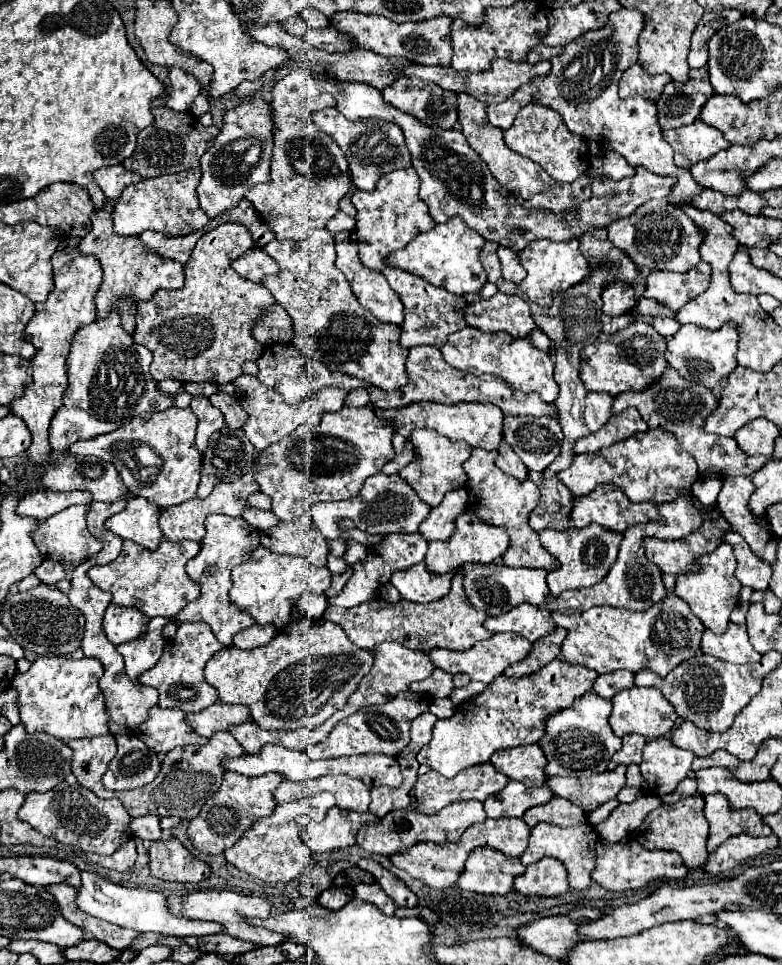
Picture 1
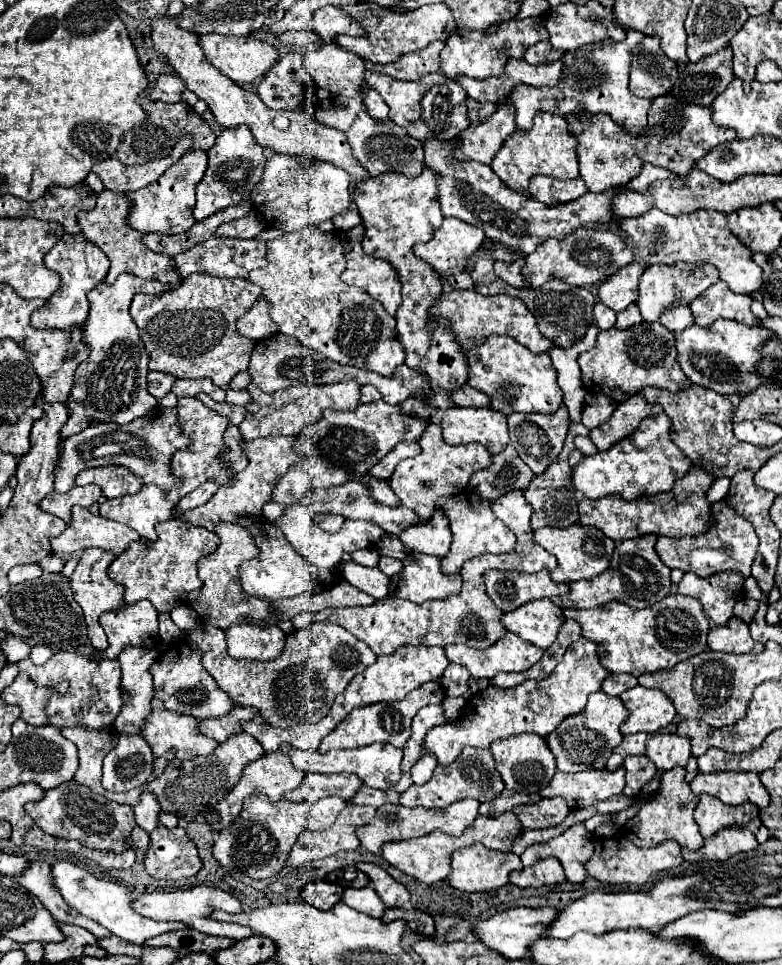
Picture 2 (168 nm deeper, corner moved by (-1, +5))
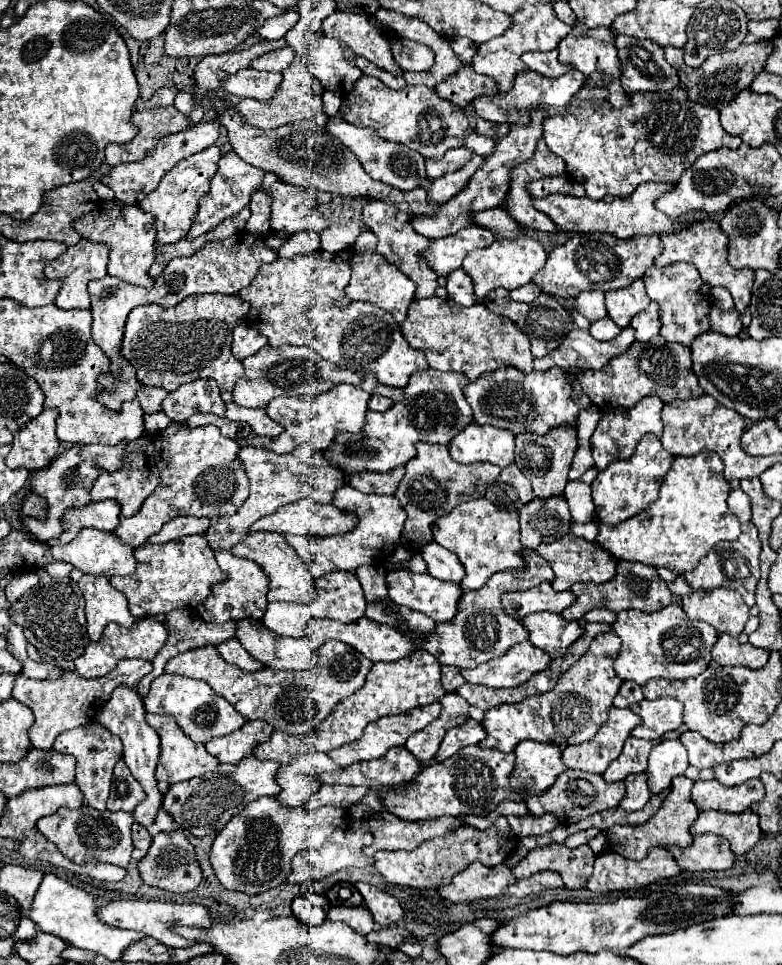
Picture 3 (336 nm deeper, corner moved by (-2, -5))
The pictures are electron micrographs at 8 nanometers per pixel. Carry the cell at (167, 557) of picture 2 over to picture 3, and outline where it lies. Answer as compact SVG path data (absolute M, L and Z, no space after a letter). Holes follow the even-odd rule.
M187 535L161 547L145 543L133 553L137 559L135 573L129 577L115 575L109 579L109 583L127 595L129 611L135 617L153 617L173 609L193 609L209 597L213 585L225 581L225 573L219 569L215 553L203 535Z

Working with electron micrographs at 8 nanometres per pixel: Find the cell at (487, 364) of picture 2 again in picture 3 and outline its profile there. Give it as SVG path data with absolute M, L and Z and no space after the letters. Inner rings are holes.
M501 367L469 383L465 387L465 399L471 405L473 417L479 425L493 425L499 429L507 429L515 435L525 431L545 435L547 431L561 425L577 427L579 411L589 409L593 405L585 397L577 377L569 375L567 371L561 371L559 367L553 367L553 371L545 371L545 373L531 371L529 375L521 371L513 371L513 367Z

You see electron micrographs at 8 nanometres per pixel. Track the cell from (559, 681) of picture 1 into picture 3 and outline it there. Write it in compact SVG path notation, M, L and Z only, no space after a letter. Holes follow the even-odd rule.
M613 631L599 633L593 639L589 651L577 661L577 665L573 665L559 677L555 689L543 695L533 695L521 703L493 707L489 713L485 713L483 727L487 729L487 739L481 741L481 745L511 753L517 743L525 739L557 743L559 747L589 741L607 721L607 713L623 683L613 669L613 661L617 659L619 651L621 639Z

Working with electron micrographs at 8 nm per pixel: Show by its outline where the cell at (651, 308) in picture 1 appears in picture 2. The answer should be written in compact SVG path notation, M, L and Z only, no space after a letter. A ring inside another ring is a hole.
M632 303L628 309L618 313L618 323L616 323L618 329L628 329L636 323L642 323L642 315L640 315L640 309L638 309L636 303Z

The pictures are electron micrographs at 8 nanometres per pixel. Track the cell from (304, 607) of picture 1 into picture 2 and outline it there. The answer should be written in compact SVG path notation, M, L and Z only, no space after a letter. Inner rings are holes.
M220 521L216 523L214 533L220 537L218 549L198 561L198 577L204 579L204 583L200 589L194 589L192 593L188 593L188 605L198 613L202 623L218 627L222 631L226 631L230 625L244 623L244 621L276 623L278 611L272 607L272 603L258 597L246 597L238 585L238 565L246 559L256 557L258 553L258 547L254 543L250 529L236 523Z

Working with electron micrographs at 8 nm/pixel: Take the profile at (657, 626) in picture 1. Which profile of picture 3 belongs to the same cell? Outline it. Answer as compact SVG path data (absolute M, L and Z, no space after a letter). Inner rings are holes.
M671 603L657 613L641 613L637 609L627 609L617 613L613 631L623 641L621 655L615 661L615 671L623 681L635 681L645 685L649 679L691 679L707 669L711 663L711 647L717 641L717 633L709 623L687 619L679 603Z

